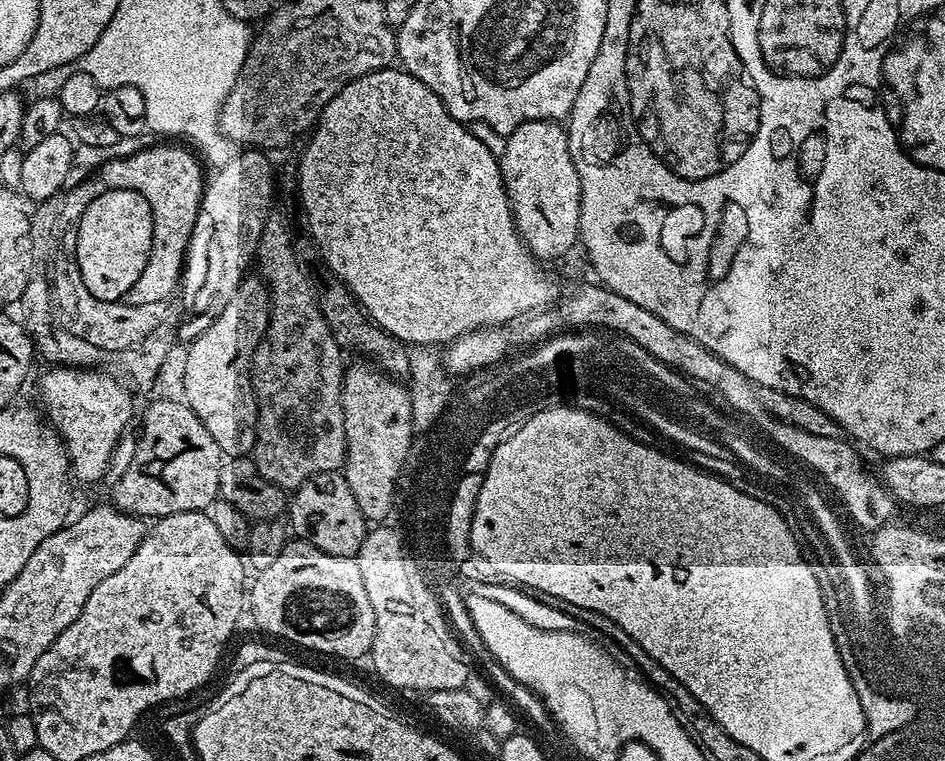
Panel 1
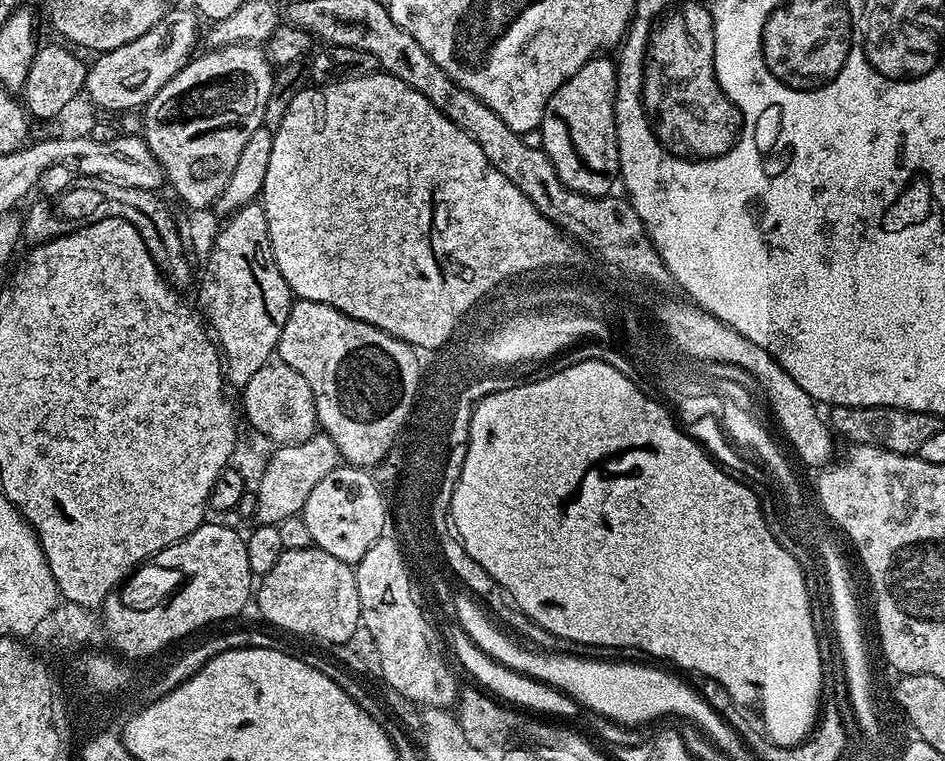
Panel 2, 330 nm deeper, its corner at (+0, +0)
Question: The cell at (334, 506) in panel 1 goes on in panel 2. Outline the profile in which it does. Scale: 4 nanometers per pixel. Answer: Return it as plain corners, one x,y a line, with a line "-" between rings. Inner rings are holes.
337,466
310,491
302,515
307,528
310,529
310,538
315,547
326,550
326,554
334,554
334,558
354,566
364,557
366,550
374,546
375,540
384,534
382,522
387,516
383,506
384,494
380,492
370,471
351,466

